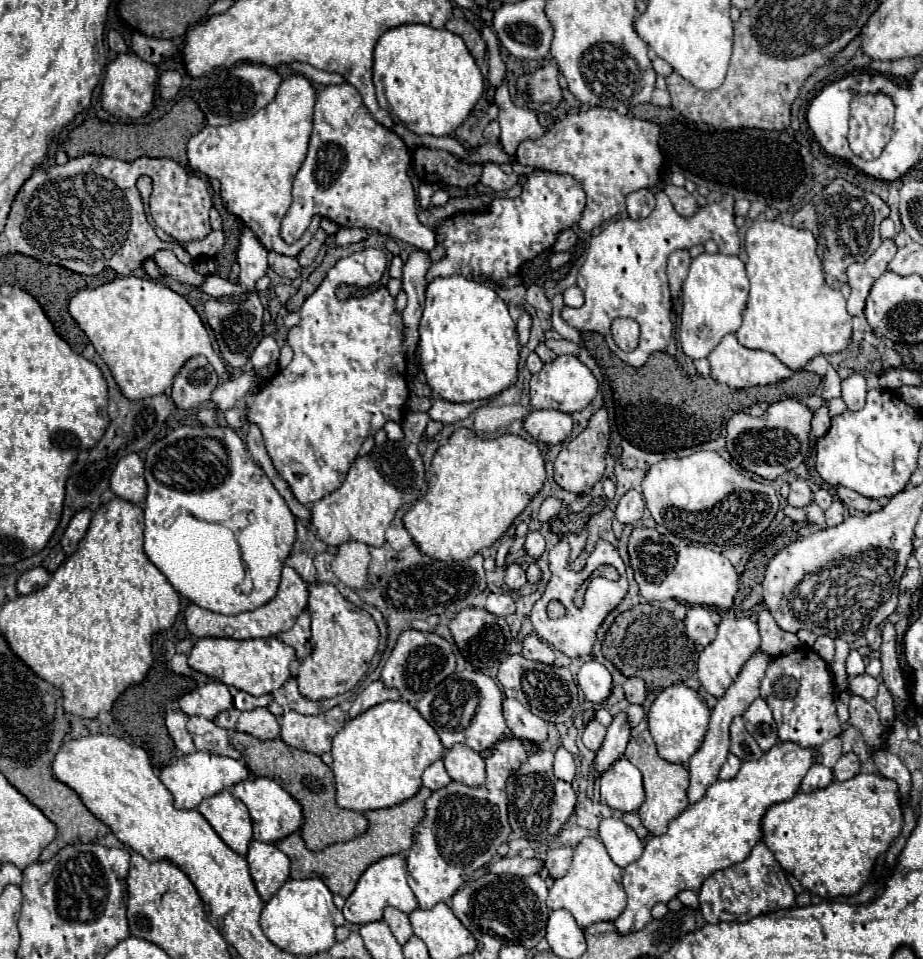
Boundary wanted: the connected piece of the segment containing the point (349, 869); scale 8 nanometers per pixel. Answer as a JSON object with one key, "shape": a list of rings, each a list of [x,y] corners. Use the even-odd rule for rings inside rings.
{"shape":[[[421,788],[413,798],[391,806],[391,808],[383,808],[383,810],[369,810],[365,812],[365,818],[369,820],[369,828],[365,834],[349,840],[349,842],[339,842],[339,844],[331,844],[325,850],[319,852],[311,852],[305,848],[303,838],[299,832],[289,834],[287,838],[275,842],[275,846],[287,854],[287,858],[291,860],[291,878],[299,880],[299,878],[325,878],[327,888],[333,894],[339,894],[343,898],[347,898],[353,890],[355,884],[359,880],[359,876],[365,872],[365,868],[369,864],[373,864],[375,860],[389,856],[389,854],[401,854],[405,850],[411,848],[411,840],[413,840],[413,828],[415,824],[419,824],[419,820],[423,818],[423,800],[429,796],[431,792],[427,788]]]}

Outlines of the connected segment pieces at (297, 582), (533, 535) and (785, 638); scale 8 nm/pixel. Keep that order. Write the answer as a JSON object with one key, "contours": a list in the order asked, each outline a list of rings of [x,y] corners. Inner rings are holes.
{"contours":[[[[283,566],[281,584],[279,584],[275,598],[269,600],[267,604],[263,604],[261,608],[251,610],[251,612],[241,612],[241,614],[235,614],[235,616],[225,616],[225,614],[205,610],[197,604],[189,604],[187,610],[185,610],[185,624],[187,624],[187,630],[197,638],[205,638],[205,636],[235,638],[235,640],[269,638],[269,636],[275,636],[275,634],[291,628],[291,624],[295,624],[295,618],[299,616],[299,612],[305,606],[307,606],[307,586],[305,586],[305,582],[301,580],[301,576],[293,568]]],[[[529,532],[529,534],[527,534],[525,552],[527,552],[531,558],[535,558],[535,560],[541,558],[541,554],[545,552],[545,538],[543,538],[541,532]]],[[[767,608],[759,610],[757,628],[759,628],[759,634],[761,634],[763,652],[767,652],[773,658],[779,656],[779,654],[787,654],[787,652],[791,652],[791,650],[801,646],[801,642],[799,642],[799,638],[795,634],[779,630],[779,626],[775,624],[775,620],[769,614]]]]}

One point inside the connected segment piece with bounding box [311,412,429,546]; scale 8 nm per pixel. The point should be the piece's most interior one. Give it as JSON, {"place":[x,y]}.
{"place":[377,485]}

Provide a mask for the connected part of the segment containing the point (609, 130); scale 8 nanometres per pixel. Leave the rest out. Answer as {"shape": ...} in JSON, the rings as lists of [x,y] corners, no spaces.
{"shape":[[[589,108],[581,114],[567,114],[545,130],[537,140],[523,140],[517,148],[517,162],[529,168],[547,168],[575,176],[585,194],[587,206],[579,228],[591,232],[625,210],[629,192],[655,188],[661,182],[663,154],[657,146],[659,126],[647,120],[621,116],[607,108]]]}

